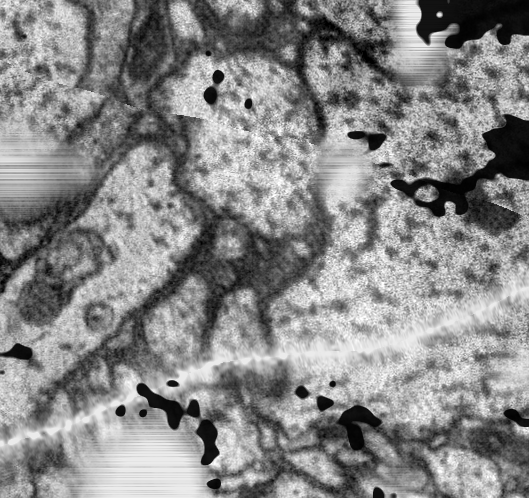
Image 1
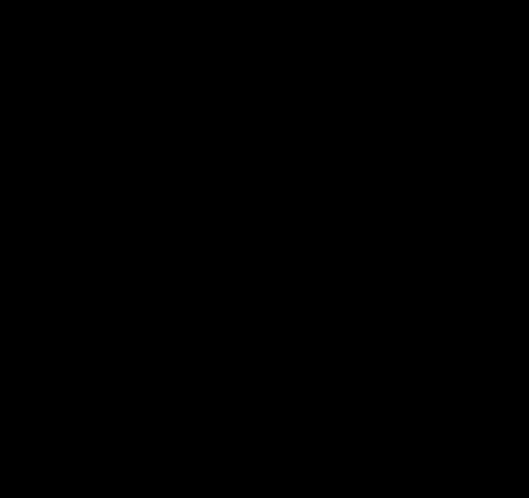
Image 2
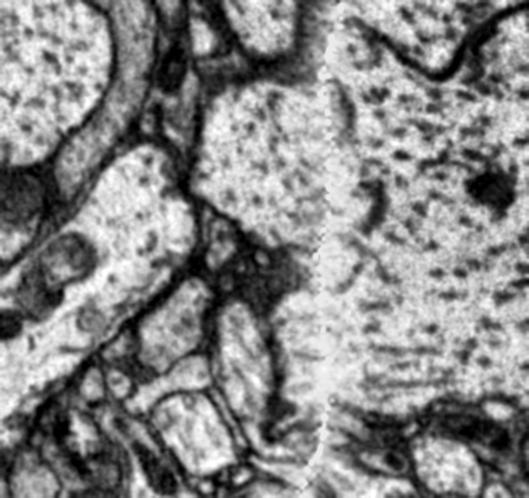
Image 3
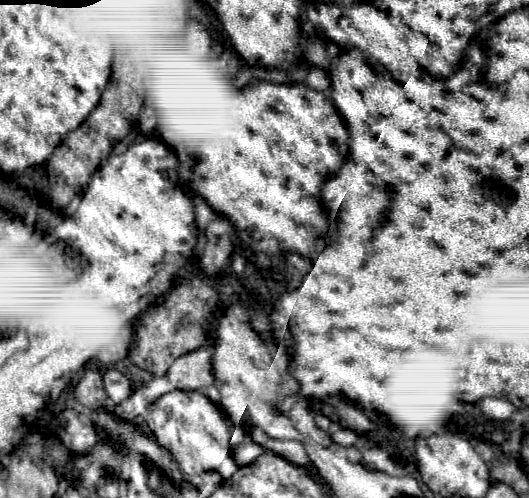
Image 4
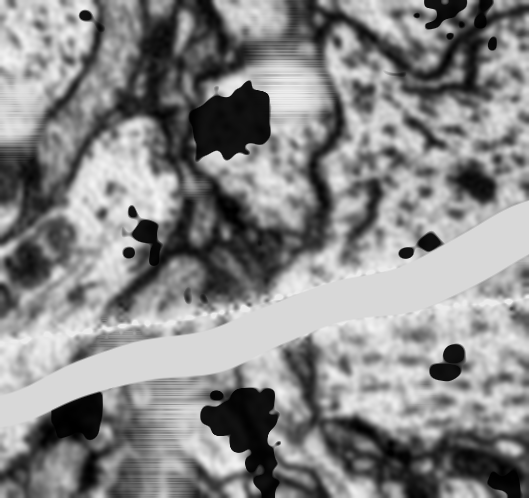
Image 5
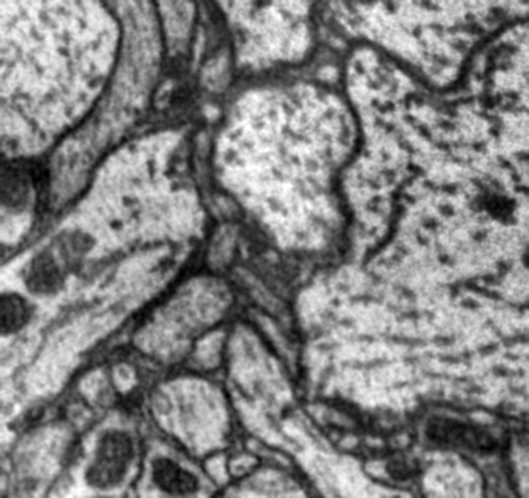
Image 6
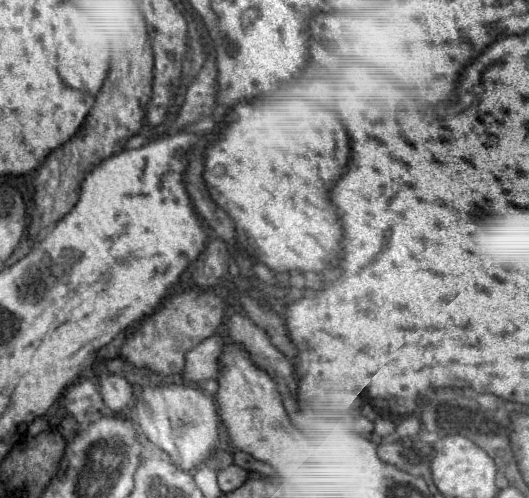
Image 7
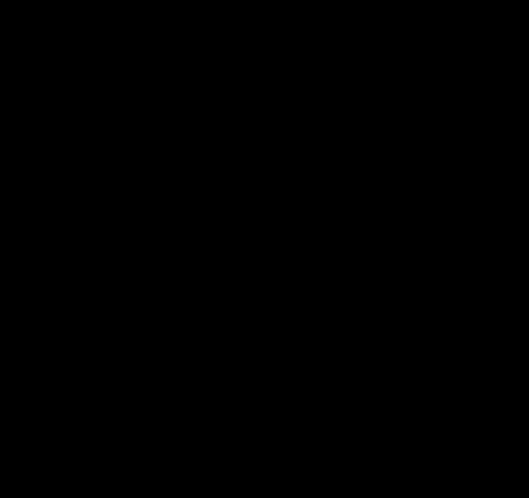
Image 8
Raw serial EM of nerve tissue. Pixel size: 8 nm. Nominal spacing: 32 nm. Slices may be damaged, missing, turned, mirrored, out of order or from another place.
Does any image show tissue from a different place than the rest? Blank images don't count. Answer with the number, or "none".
none

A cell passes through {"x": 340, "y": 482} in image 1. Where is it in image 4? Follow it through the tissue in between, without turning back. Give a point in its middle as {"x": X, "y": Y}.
{"x": 294, "y": 452}

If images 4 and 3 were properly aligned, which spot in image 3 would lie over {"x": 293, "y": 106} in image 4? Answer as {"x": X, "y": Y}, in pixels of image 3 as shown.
{"x": 299, "y": 106}

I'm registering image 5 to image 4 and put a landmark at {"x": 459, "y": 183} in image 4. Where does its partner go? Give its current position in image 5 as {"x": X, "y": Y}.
{"x": 436, "y": 177}

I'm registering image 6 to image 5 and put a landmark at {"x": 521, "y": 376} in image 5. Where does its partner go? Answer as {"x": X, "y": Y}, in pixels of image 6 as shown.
{"x": 499, "y": 349}

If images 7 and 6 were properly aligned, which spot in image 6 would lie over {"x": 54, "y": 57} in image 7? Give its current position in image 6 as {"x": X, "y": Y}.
{"x": 65, "y": 43}

